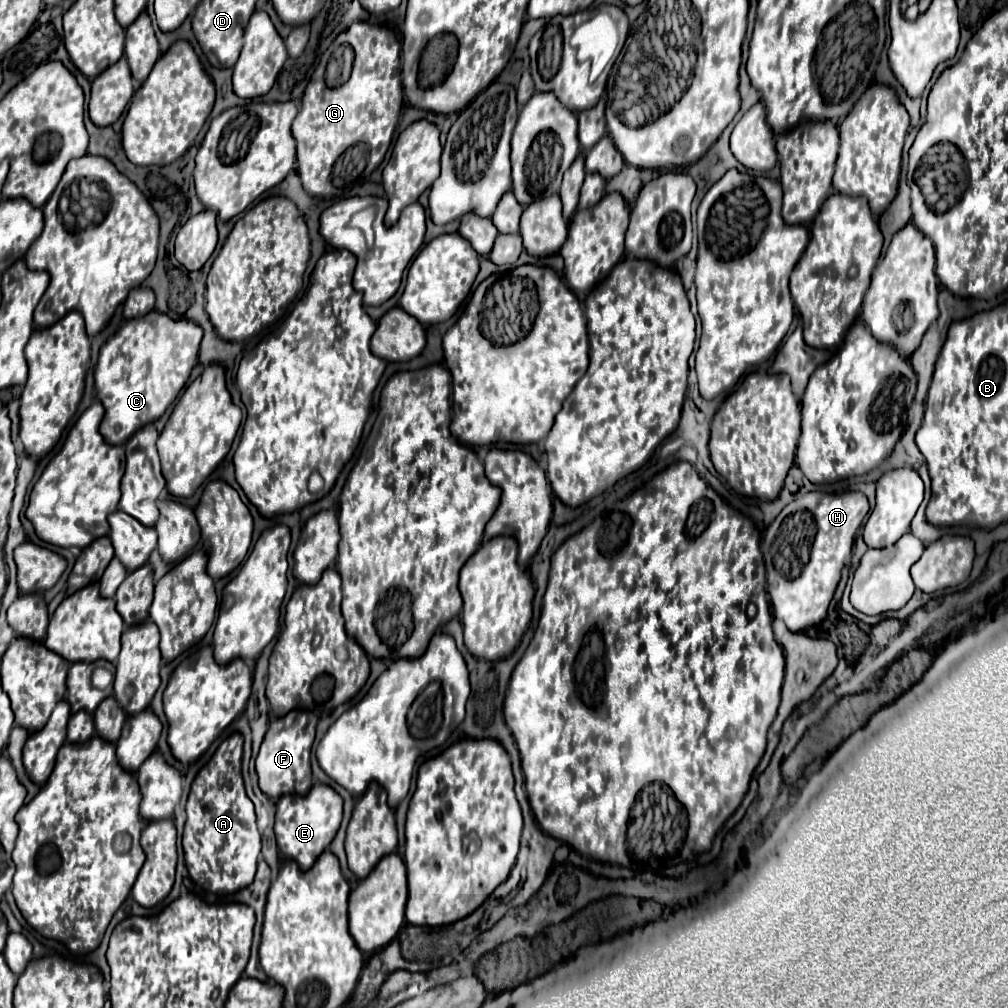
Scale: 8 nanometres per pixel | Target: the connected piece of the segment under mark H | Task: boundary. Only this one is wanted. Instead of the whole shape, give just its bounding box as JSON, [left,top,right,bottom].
[760,492,868,632]

